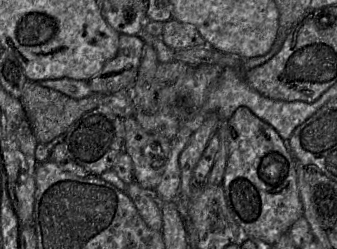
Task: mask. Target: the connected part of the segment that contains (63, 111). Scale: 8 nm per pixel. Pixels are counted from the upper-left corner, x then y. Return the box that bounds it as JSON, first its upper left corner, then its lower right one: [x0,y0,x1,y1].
[20,81,103,144]

